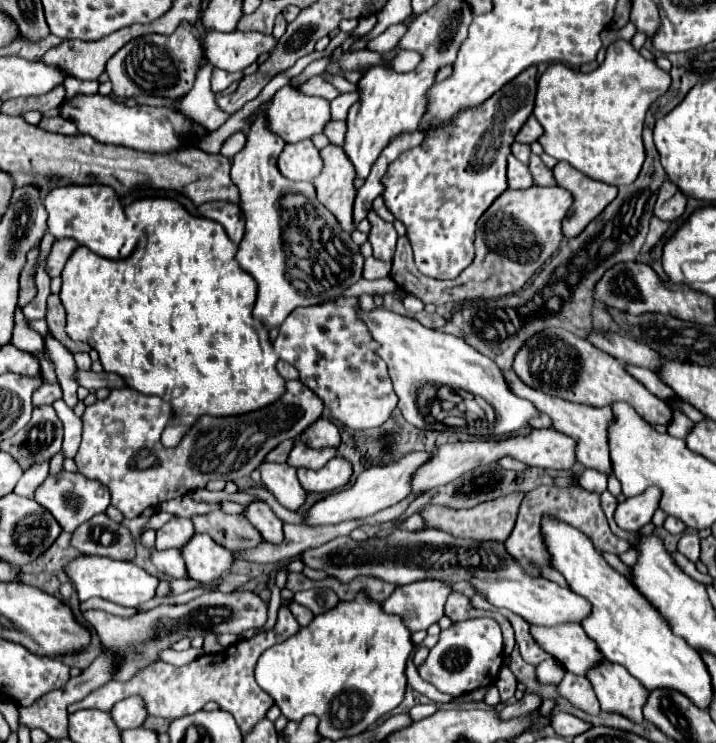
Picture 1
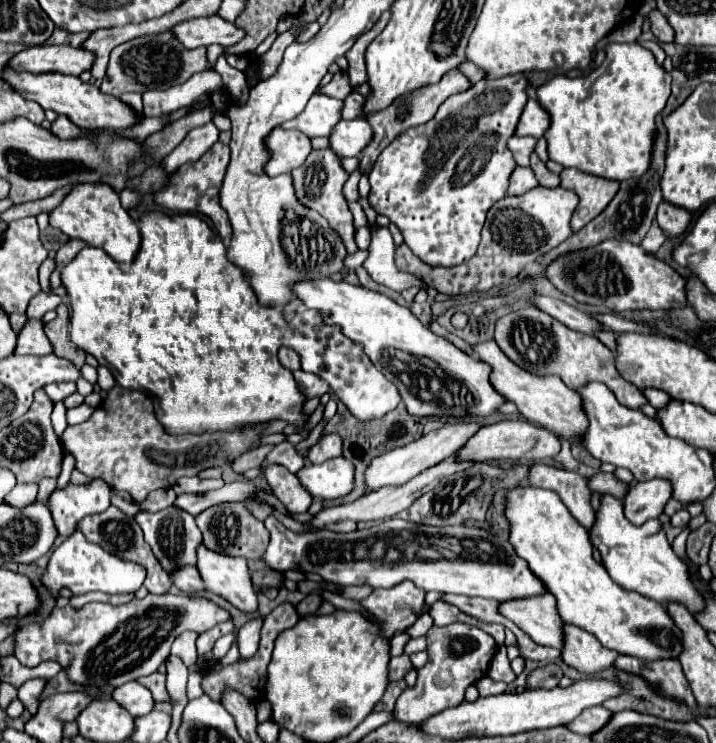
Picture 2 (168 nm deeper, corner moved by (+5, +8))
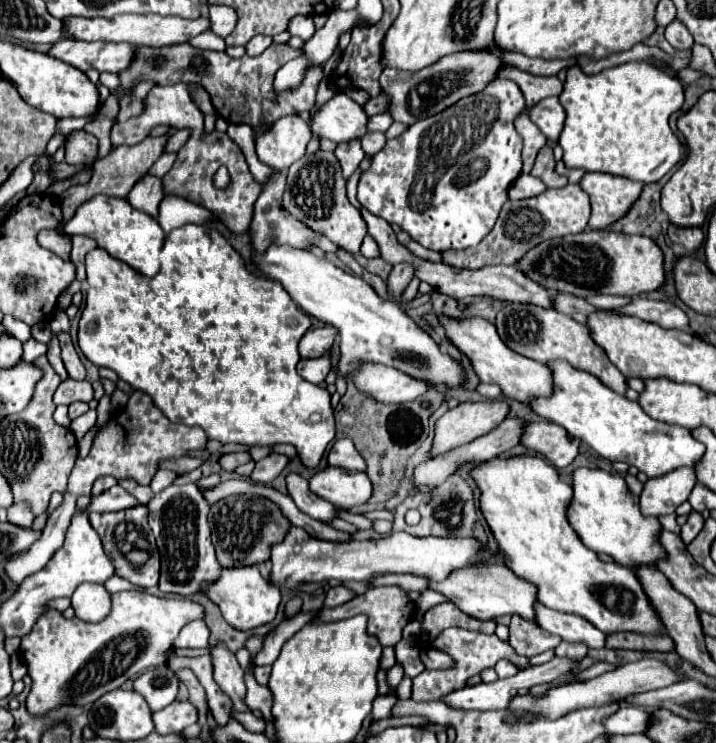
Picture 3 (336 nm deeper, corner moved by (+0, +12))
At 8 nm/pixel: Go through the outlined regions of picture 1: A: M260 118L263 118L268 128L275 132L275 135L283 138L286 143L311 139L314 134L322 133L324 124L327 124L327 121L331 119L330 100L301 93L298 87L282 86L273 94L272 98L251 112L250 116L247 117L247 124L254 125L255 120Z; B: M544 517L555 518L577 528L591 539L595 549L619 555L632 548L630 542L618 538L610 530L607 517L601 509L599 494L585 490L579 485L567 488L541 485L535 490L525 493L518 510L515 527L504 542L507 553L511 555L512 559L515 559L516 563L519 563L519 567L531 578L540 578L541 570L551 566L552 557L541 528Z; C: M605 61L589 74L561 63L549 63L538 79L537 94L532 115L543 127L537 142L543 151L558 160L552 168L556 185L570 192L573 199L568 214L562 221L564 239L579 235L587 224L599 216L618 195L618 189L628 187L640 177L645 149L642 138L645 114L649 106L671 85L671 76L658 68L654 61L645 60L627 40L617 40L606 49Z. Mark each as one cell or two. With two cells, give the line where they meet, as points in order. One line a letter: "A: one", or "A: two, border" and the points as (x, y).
A: one
B: one
C: two, border (558, 161), (566, 161), (593, 179), (610, 183), (618, 188)

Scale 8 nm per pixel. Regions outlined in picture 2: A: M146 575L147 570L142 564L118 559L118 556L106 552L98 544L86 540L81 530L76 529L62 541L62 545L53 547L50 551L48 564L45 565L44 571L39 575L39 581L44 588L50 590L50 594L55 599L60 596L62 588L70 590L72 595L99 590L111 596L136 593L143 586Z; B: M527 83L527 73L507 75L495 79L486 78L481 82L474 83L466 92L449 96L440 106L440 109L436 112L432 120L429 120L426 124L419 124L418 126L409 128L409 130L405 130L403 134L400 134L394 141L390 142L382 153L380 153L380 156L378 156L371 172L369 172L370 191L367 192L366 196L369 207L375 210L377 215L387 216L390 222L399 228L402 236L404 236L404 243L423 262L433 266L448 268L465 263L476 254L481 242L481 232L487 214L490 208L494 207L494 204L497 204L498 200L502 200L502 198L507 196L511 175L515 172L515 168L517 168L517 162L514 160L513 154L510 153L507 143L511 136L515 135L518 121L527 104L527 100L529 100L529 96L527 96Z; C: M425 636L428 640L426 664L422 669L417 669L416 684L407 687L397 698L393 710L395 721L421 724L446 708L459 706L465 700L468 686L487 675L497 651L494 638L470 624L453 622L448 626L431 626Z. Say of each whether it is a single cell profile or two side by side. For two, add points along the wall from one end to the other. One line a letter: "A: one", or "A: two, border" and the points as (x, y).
A: one
B: one
C: one

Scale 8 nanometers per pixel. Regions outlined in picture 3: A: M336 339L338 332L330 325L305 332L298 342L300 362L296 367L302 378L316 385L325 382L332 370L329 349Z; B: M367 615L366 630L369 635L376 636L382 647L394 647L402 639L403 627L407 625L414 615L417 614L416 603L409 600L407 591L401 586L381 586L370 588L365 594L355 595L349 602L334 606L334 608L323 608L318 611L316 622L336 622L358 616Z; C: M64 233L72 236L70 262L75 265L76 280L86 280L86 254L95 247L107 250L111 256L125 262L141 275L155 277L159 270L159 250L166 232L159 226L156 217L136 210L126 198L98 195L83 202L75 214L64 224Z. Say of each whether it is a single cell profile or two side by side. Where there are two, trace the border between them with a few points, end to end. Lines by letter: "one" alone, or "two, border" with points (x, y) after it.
A: two, border (328, 353), (325, 352), (322, 355), (300, 359)
B: one
C: two, border (72, 236), (77, 233), (88, 235), (97, 246)

